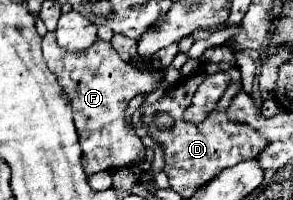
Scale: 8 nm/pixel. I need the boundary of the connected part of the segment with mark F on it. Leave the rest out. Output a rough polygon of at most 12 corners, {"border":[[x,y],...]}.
{"border":[[43,37],[71,99],[87,175],[135,165],[145,151],[125,117],[161,69],[123,61],[97,39],[81,53]]}

